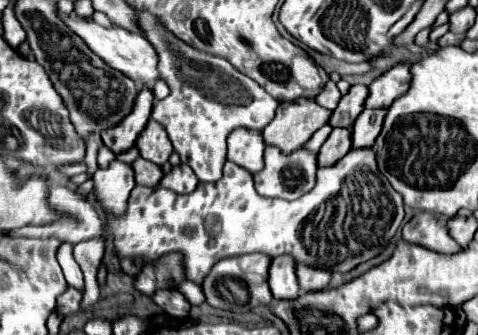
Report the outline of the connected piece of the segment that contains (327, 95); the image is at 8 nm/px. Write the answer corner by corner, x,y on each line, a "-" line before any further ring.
329,80
329,82
325,84
325,88
323,88
323,92
321,92
315,100
317,100
321,106
325,106
325,108
335,110
337,104
339,104
339,100
341,100
341,92
339,92
337,84
335,84
333,80

